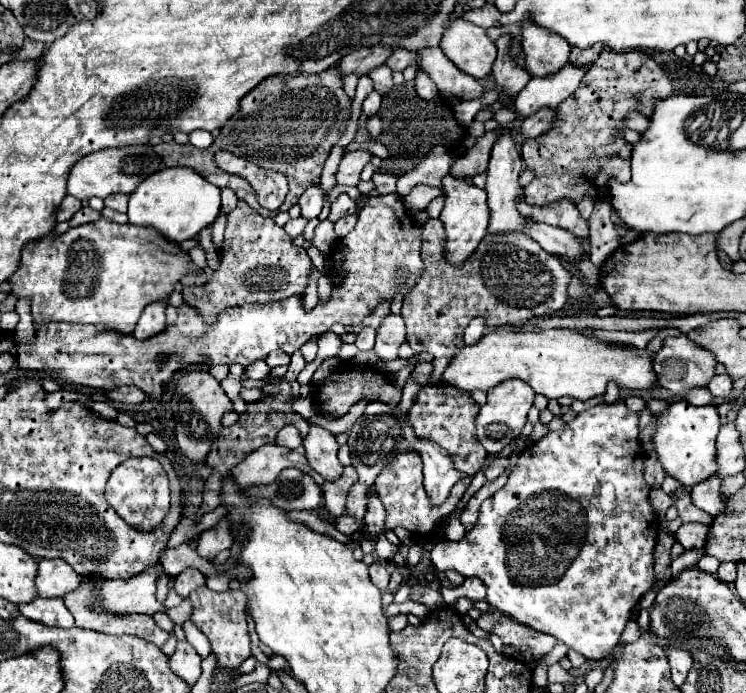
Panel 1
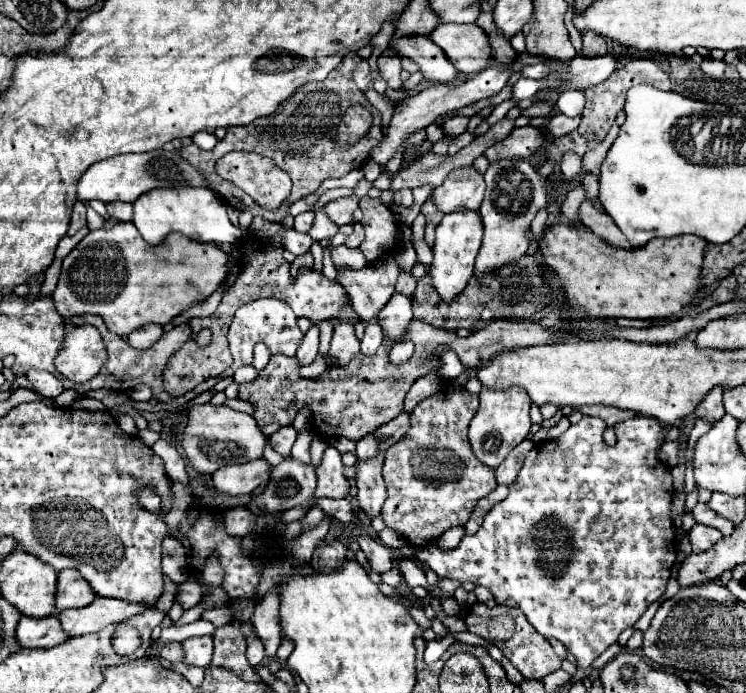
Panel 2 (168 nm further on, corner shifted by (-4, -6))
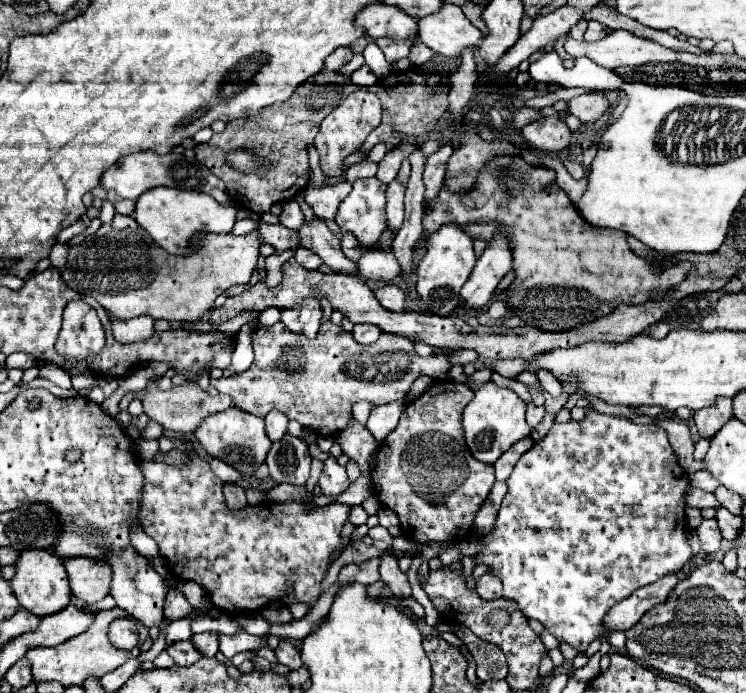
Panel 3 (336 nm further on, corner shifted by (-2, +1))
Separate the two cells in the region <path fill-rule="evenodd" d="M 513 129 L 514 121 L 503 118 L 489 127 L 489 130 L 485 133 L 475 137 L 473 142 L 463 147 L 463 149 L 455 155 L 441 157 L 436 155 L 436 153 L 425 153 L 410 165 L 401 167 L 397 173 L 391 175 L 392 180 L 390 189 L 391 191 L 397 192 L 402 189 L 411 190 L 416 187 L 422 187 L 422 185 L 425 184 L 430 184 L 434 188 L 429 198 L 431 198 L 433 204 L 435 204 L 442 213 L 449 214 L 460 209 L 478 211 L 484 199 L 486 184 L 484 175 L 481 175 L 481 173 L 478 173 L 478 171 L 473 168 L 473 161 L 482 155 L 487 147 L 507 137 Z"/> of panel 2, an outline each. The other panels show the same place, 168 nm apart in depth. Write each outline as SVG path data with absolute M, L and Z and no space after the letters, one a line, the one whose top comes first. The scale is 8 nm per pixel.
M503 118L497 121L493 126L489 127L482 135L475 137L473 142L463 147L461 151L457 152L455 155L450 155L446 157L441 157L436 155L436 153L425 153L421 155L411 163L410 165L403 166L397 173L391 175L391 191L401 191L402 189L415 189L416 187L422 187L422 185L430 184L433 187L438 187L443 180L447 178L447 175L451 174L451 171L455 169L465 168L473 165L473 161L477 159L487 147L497 143L500 139L507 137L509 133L514 129L514 121L510 121L507 118Z
M469 166L451 171L443 183L432 191L429 198L444 214L460 209L478 211L484 199L486 184L484 175Z

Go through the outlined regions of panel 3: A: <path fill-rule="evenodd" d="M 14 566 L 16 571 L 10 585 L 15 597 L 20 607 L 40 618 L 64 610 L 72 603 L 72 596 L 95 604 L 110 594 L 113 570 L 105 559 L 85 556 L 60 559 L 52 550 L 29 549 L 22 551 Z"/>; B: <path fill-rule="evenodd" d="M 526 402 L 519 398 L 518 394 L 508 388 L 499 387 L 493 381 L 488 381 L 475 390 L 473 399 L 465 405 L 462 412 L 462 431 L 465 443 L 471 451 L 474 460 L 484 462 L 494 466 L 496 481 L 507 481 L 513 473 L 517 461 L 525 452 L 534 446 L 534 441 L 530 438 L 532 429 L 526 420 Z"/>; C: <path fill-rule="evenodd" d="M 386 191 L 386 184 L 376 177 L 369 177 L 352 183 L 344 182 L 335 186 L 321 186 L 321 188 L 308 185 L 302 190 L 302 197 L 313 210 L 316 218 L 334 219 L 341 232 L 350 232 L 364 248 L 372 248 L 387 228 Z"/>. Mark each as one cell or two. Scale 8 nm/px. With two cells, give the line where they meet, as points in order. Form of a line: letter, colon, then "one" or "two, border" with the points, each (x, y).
A: two, border (64, 559), (63, 564), (72, 595)
B: two, border (528, 436), (513, 443), (492, 465)
C: two, border (352, 183), (350, 191), (338, 204), (334, 218)

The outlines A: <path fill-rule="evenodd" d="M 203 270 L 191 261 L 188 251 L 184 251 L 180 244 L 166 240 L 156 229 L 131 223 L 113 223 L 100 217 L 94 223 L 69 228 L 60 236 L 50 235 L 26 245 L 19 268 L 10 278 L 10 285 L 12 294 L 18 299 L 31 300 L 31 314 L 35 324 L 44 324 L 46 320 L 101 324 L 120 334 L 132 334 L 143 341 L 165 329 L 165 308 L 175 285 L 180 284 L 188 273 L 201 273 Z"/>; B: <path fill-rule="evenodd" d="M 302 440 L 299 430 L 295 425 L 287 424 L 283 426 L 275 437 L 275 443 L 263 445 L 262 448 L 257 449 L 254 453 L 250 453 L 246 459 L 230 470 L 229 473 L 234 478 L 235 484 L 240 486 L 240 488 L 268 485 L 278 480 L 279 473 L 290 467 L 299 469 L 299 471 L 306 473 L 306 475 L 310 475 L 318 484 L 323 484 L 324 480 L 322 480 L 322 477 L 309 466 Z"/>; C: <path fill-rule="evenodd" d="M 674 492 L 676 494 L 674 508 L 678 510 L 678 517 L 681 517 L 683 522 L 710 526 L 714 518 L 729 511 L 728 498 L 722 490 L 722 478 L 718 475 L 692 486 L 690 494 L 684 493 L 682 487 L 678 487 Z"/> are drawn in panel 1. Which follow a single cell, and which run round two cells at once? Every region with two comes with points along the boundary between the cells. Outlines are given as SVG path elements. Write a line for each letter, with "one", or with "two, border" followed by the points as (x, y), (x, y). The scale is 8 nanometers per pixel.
A: two, border (166, 301), (156, 301), (149, 304), (140, 313), (138, 321), (131, 331), (132, 333)
B: two, border (275, 444), (287, 448), (294, 448), (301, 444)
C: two, border (690, 494), (691, 501), (713, 518)

